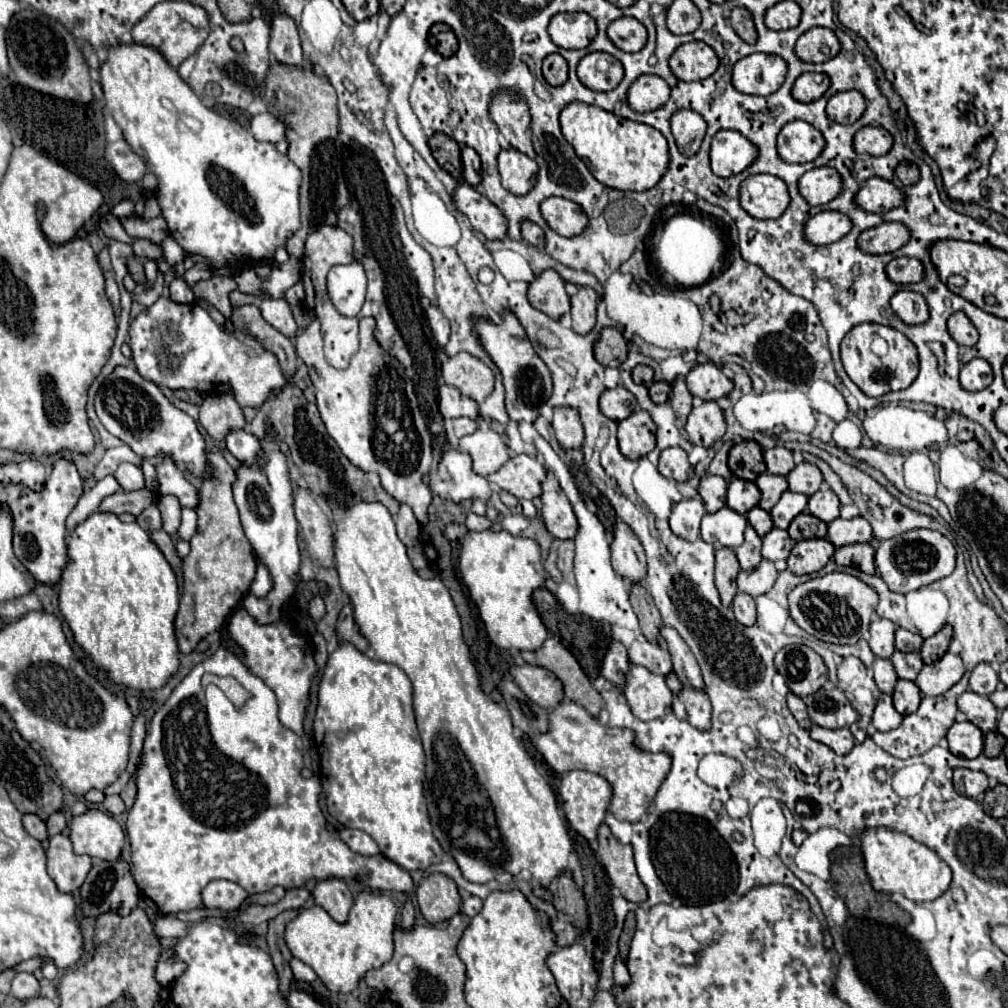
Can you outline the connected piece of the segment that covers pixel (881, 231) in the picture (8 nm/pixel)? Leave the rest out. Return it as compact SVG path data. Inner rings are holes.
M881 222L875 228L865 230L859 236L861 250L869 254L887 254L897 252L901 246L905 246L911 238L911 232L901 222Z

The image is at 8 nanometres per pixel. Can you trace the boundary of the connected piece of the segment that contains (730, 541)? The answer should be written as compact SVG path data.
M721 508L715 514L705 514L701 522L701 538L705 542L713 540L719 546L737 548L743 544L743 532L747 526L747 518L731 508Z

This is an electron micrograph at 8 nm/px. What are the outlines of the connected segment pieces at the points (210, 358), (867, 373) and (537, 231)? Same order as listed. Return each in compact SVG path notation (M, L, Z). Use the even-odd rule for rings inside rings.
M159 298L151 308L141 312L129 328L129 346L137 372L171 390L229 392L241 406L261 406L273 388L287 384L279 360L253 334L237 330L231 320L219 326L201 306L177 304L171 298Z
M863 322L857 324L847 332L847 336L841 342L841 360L845 366L845 372L849 378L867 394L867 396L881 396L891 390L903 390L907 388L919 374L919 356L915 344L899 330L883 324ZM875 338L883 338L889 346L889 352L885 356L877 356L871 350L871 344Z
M523 222L523 224L521 224L521 234L523 234L523 238L525 238L531 246L537 246L539 250L543 250L543 246L545 246L545 234L543 234L543 230L541 230L537 224L533 224L533 222Z

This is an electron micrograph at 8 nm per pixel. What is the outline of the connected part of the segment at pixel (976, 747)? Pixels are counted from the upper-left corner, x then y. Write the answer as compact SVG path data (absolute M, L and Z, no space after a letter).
M969 720L955 722L947 732L947 742L955 756L975 758L983 752L983 732Z

